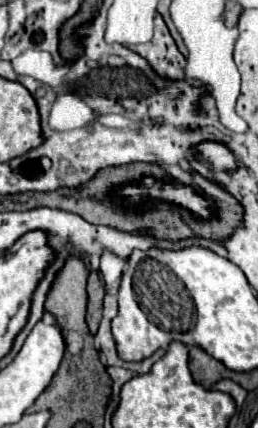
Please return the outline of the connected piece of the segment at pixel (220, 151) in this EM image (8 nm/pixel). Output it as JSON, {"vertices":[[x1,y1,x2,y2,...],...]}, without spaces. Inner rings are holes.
{"vertices":[[203,142,203,146,199,146,199,154,211,170,235,170,233,154,219,142]]}

